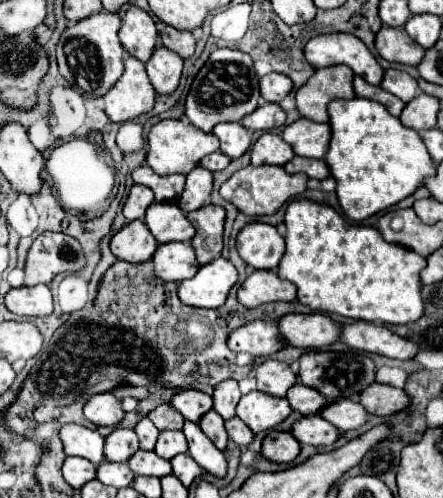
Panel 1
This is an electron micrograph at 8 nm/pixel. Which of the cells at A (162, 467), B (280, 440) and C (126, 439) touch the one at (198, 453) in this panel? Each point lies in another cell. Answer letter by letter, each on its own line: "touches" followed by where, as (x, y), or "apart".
A: apart
B: apart
C: apart

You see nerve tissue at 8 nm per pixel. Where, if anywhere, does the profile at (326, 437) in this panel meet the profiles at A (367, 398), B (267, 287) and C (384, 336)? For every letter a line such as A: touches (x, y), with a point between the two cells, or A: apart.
A: apart
B: apart
C: apart

